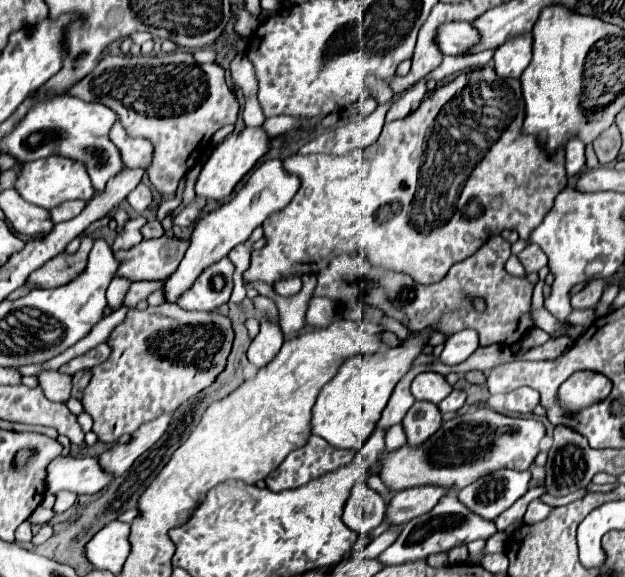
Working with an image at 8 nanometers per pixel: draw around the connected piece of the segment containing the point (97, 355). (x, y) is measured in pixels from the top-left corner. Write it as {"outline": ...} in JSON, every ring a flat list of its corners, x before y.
{"outline":[[102,343,89,352,73,358,71,362,63,364,63,366,59,368,59,372,61,372,61,374,73,374,73,372,79,370,79,368,92,368,107,360,110,354,111,348,106,343]]}

